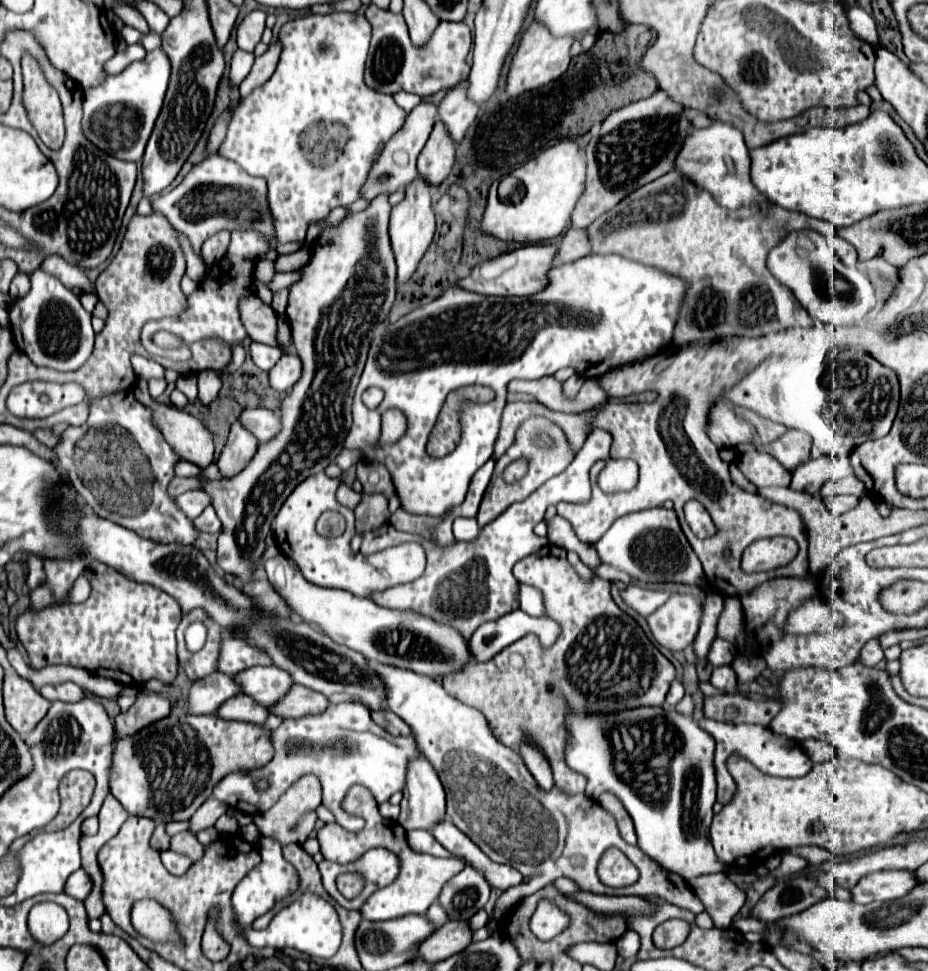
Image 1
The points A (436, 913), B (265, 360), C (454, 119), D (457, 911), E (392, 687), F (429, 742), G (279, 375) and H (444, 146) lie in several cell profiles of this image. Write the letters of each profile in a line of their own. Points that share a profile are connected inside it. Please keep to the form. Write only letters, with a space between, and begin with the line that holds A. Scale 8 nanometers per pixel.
A
B
C
D
E F
G
H

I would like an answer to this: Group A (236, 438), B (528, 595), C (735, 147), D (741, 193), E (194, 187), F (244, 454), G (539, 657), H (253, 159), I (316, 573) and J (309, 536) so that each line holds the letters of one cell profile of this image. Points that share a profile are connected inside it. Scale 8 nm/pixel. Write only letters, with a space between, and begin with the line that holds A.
A F
B
C D
E
G
H
I J

